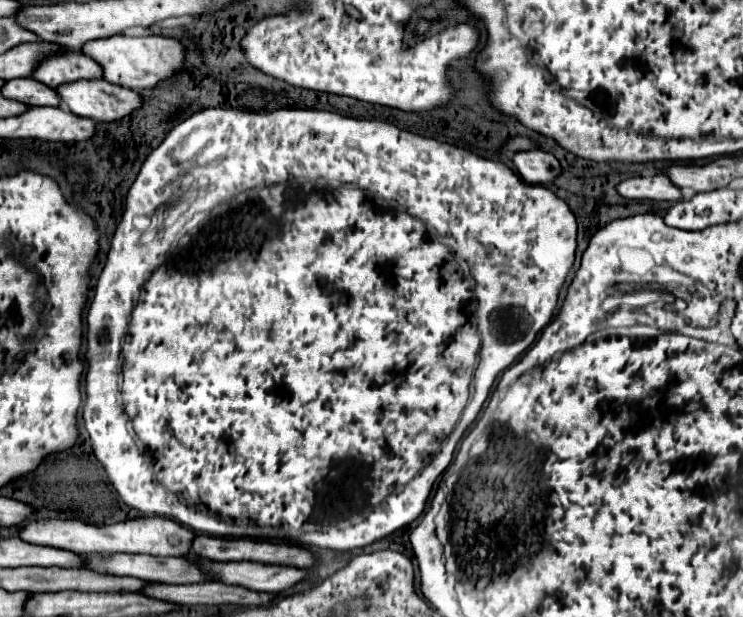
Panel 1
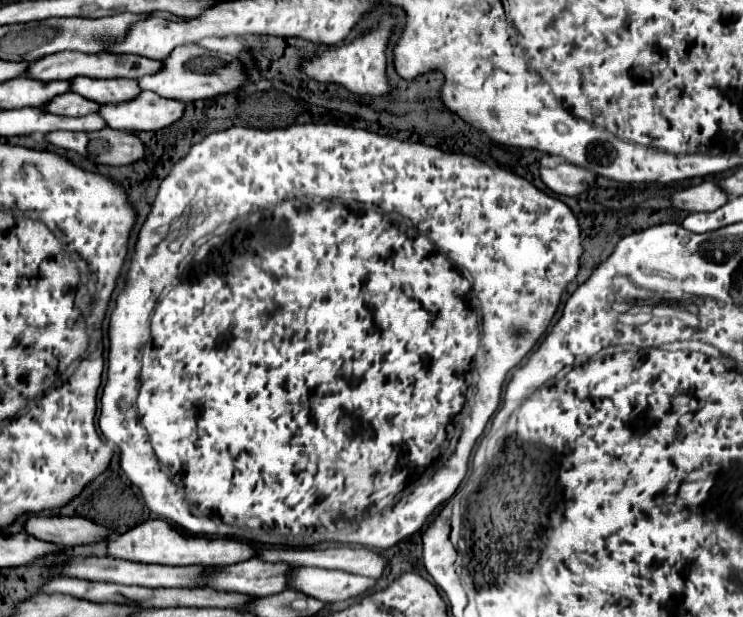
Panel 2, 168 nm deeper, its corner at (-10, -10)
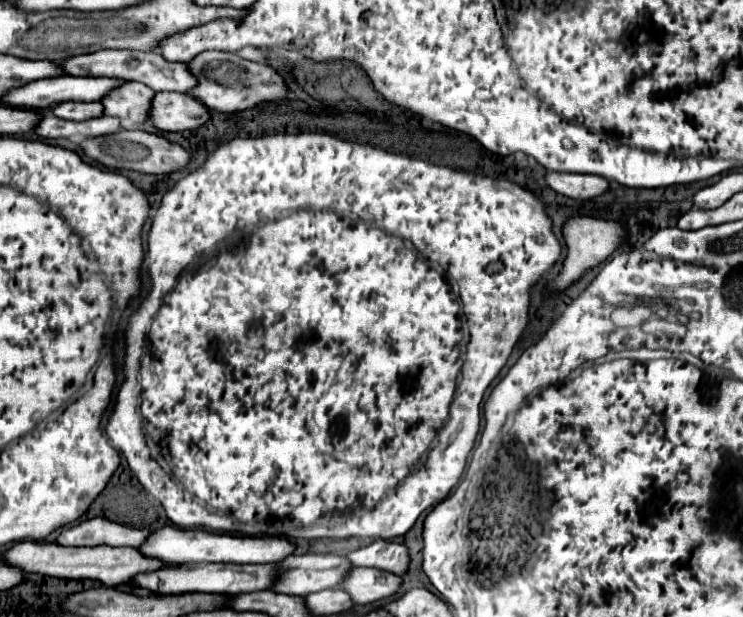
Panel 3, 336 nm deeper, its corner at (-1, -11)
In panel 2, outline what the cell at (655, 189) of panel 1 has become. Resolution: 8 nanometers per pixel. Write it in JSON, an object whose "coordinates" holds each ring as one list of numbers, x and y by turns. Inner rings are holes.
{"coordinates":[[703,182,669,196,671,204,685,212,711,212,727,202,727,194,713,182]]}

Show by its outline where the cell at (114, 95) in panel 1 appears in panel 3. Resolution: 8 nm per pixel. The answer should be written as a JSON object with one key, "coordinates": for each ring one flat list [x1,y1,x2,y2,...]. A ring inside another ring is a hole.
{"coordinates":[[156,93,150,123,160,131,198,129,210,121,210,109,188,93]]}

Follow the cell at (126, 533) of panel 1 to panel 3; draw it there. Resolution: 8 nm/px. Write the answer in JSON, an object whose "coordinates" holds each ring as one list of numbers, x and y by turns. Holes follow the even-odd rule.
{"coordinates":[[162,527,148,537,148,541,140,547,140,553,146,557,156,557,170,565,194,565,194,563,276,563,292,555,296,545,292,541,280,537,246,537,246,535,226,535,226,533,210,533,202,529,176,529]]}

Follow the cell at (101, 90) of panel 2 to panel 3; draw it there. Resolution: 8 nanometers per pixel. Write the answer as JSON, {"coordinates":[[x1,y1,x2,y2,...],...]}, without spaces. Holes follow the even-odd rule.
{"coordinates":[[130,81,120,89,110,91,104,99,104,113,112,117,120,117,128,121,128,125,142,125,150,121,150,99,154,99,156,91,146,87,144,83]]}

